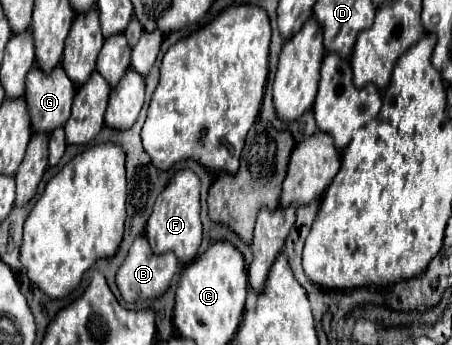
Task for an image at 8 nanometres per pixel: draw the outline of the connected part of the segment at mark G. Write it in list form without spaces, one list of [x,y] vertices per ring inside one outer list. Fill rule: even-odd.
[[[34,67],[28,73],[24,95],[32,131],[50,133],[64,125],[70,117],[74,95],[76,87],[62,67],[56,67],[50,75],[44,75],[38,67]]]

